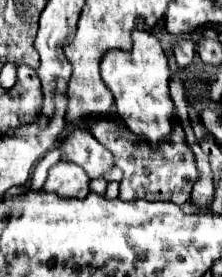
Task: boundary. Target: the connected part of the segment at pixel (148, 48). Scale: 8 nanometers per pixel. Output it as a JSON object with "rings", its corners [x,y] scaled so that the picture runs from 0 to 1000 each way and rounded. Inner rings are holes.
{"rings":[[[653,108],[599,116],[599,173],[581,188],[500,181],[455,217],[455,282],[518,347],[527,412],[554,426],[563,455],[671,505],[680,534],[707,534],[716,505],[770,484],[779,404],[761,347],[761,238],[752,202],[716,144]]]}

